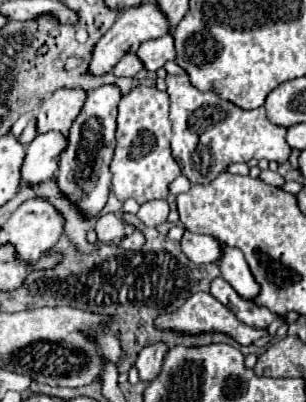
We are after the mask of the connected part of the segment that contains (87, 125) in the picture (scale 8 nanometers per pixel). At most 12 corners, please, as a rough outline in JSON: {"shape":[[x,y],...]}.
{"shape":[[121,92],[87,96],[57,182],[85,216],[111,188]]}

